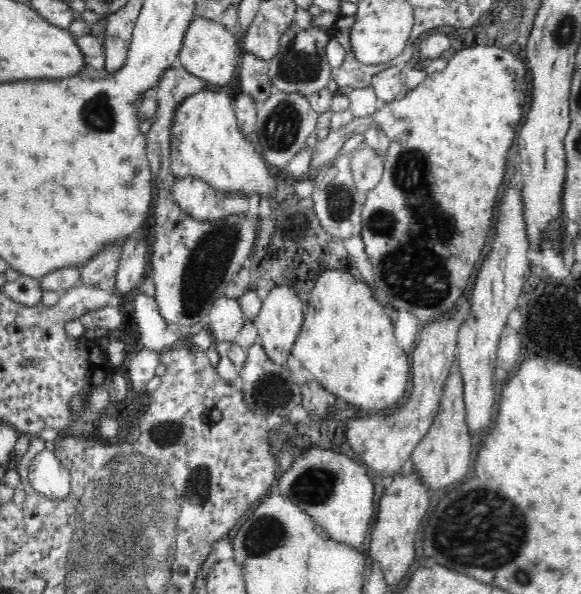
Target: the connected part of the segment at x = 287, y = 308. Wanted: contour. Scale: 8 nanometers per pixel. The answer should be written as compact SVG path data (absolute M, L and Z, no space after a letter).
M278 284L274 286L266 298L264 298L259 316L253 322L256 325L258 334L261 337L261 344L266 353L270 355L277 363L286 364L287 358L290 355L290 347L296 340L298 331L304 322L305 306L298 296L298 290L292 284Z

